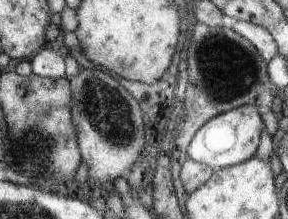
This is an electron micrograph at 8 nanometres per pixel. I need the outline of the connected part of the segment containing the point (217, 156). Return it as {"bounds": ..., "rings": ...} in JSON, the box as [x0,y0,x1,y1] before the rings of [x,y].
{"bounds":[189,104,264,169],"rings":[[[250,104],[226,111],[197,130],[196,136],[189,144],[189,159],[210,166],[212,169],[228,168],[246,162],[255,156],[264,131],[264,118],[258,112],[257,106]]]}

